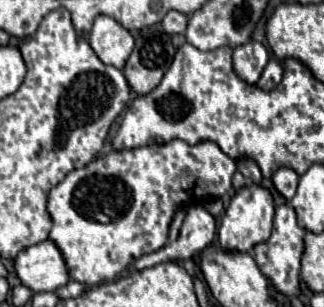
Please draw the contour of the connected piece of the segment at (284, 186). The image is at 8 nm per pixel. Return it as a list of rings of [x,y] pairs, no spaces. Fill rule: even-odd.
[[[279,169],[275,175],[273,175],[273,183],[275,183],[275,189],[289,201],[295,191],[297,191],[297,181],[299,181],[299,175],[293,171],[293,169]]]

